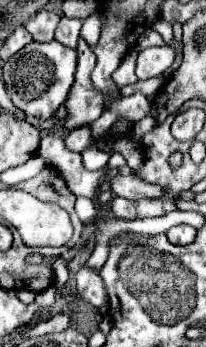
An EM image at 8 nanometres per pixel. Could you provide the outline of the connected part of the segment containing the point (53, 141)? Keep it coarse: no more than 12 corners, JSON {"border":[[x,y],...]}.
{"border":[[41,139],[37,155],[59,169],[69,193],[97,201],[107,167],[87,171],[64,139]]}

